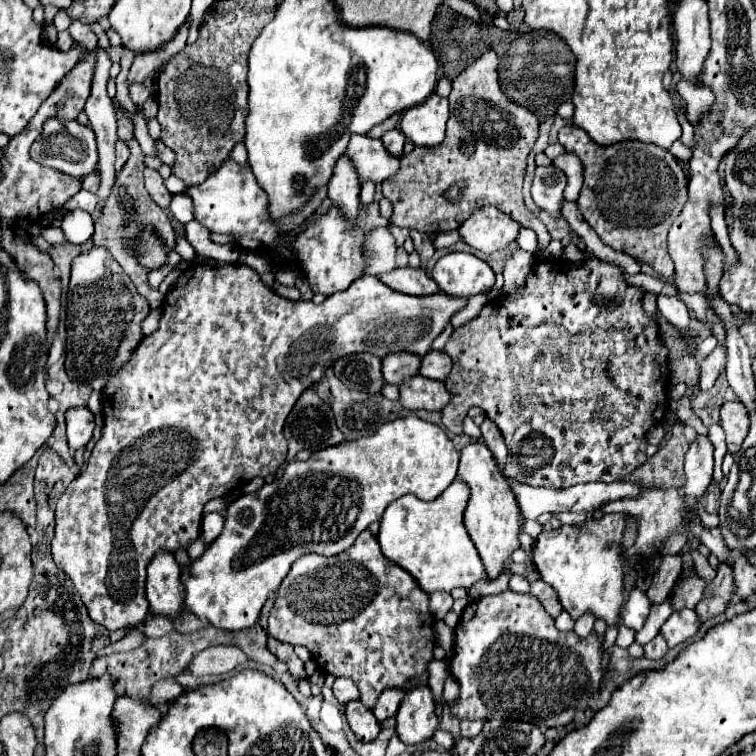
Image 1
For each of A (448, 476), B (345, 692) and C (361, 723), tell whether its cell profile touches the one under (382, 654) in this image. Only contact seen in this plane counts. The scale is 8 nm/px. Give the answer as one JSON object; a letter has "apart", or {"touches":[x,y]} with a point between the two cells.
{"A":{"touches":[318,554]},"B":{"touches":[352,683]},"C":{"touches":[364,705]}}

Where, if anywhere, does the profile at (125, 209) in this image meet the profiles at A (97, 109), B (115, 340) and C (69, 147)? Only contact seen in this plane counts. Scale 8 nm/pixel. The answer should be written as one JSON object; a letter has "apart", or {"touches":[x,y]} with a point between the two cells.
{"A":{"touches":[111,189]},"B":{"touches":[125,272]},"C":"apart"}

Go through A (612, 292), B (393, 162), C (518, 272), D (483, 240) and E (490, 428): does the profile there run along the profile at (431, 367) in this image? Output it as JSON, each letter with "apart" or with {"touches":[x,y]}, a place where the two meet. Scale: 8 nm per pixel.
{"A":{"touches":[452,363]},"B":"apart","C":"apart","D":"apart","E":"apart"}

